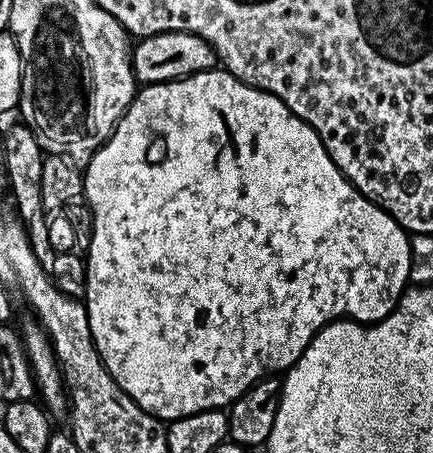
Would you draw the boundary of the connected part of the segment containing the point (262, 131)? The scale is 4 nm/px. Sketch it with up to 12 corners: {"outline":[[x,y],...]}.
{"outline":[[147,84],[84,303],[163,422],[229,409],[410,236],[280,98]]}

